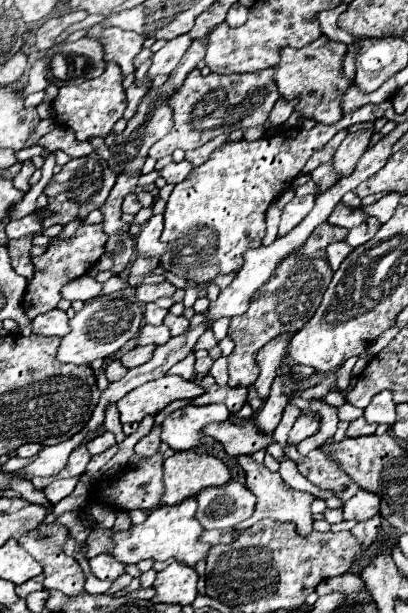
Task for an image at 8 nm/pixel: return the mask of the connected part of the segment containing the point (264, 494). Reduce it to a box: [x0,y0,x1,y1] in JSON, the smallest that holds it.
[234,456,314,536]

